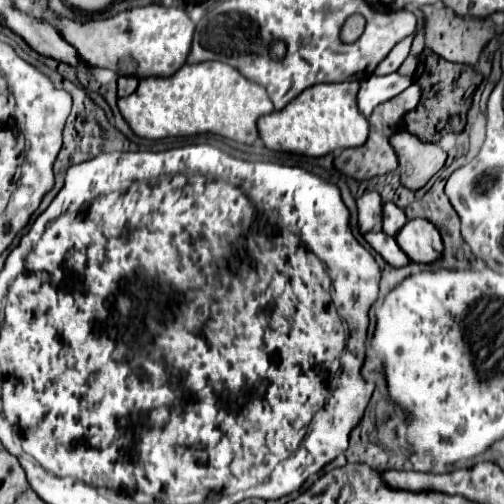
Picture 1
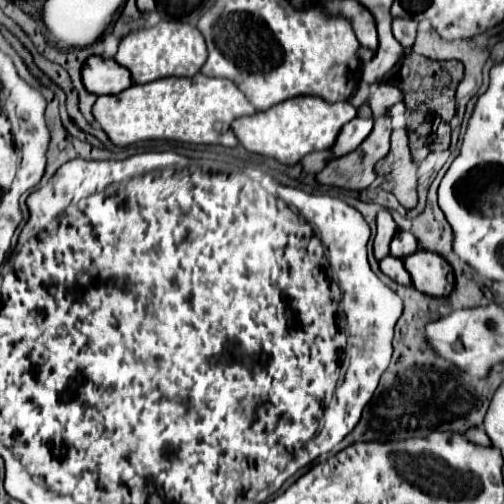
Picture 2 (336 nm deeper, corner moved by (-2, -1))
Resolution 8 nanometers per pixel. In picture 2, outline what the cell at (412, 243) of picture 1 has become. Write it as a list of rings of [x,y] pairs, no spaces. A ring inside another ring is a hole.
[[[418,249],[414,255],[404,259],[404,267],[412,277],[412,285],[424,295],[448,297],[454,289],[452,267],[440,255]]]

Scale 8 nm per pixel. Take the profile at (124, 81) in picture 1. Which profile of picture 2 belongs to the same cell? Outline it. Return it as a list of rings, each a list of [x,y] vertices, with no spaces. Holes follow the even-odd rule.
[[[92,55],[82,67],[82,81],[94,95],[118,95],[132,85],[130,71],[118,65],[114,59],[102,61]]]

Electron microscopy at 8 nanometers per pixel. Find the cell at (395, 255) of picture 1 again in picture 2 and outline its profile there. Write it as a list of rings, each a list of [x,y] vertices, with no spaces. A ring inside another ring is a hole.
[[[388,255],[386,259],[380,261],[380,269],[384,275],[388,275],[390,279],[394,279],[400,285],[412,285],[412,279],[408,275],[408,271],[404,269],[404,263],[392,255]]]

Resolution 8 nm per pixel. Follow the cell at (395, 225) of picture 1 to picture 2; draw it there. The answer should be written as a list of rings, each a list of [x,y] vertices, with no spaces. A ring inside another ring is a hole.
[[[398,231],[390,243],[390,255],[404,259],[404,257],[412,255],[414,251],[418,251],[418,243],[416,243],[414,235],[410,235],[408,231]]]

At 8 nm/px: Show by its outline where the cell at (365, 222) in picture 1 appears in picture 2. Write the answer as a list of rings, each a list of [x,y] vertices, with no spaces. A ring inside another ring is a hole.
[[[380,211],[376,223],[378,223],[378,233],[374,239],[374,257],[376,257],[376,261],[382,261],[388,255],[390,241],[394,237],[394,233],[398,231],[398,227],[388,211]]]

